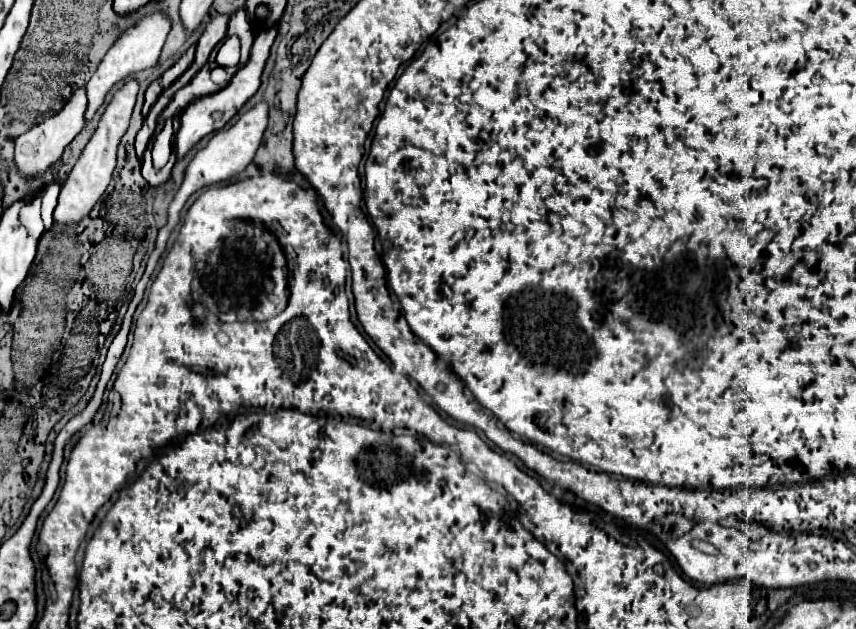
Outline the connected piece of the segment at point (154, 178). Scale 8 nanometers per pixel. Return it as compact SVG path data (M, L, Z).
M147 148L141 172L143 172L143 178L147 180L147 184L149 184L151 188L157 188L157 186L165 184L165 182L171 178L171 168L173 168L173 166L167 166L167 168L163 168L163 170L155 170L155 168L153 168L153 164L151 164L151 154L149 154L149 148Z

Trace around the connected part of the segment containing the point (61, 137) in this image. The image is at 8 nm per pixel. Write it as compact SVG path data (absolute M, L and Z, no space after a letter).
M79 88L59 114L43 120L41 124L33 126L29 132L25 132L25 134L21 134L17 138L17 142L15 142L15 168L19 170L19 174L27 182L35 180L37 176L41 176L47 170L51 170L51 166L63 156L63 150L73 142L73 138L81 132L81 128L85 124L85 120L83 120L85 108L87 108L85 88Z

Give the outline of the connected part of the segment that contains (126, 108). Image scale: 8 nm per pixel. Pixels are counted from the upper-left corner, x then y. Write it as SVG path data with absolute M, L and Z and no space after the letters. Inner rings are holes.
M129 80L121 90L115 92L115 98L105 108L93 138L89 140L89 144L85 146L79 162L73 166L71 174L67 176L67 182L61 188L59 202L57 202L57 208L55 208L55 224L59 224L61 228L77 226L85 216L89 216L89 212L101 200L109 182L113 180L113 174L117 170L117 148L119 148L121 138L125 136L125 132L129 128L129 120L131 120L133 106L135 106L135 100L137 100L137 90L139 90L137 80Z

